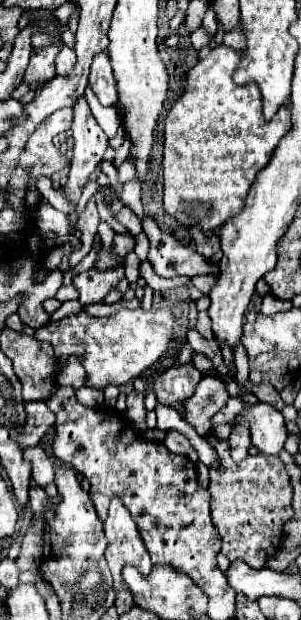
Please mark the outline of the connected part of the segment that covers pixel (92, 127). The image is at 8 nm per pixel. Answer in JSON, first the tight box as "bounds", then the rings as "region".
{"bounds":[63,97,109,203],"region":[[[85,97],[77,99],[73,105],[73,159],[67,183],[63,187],[63,195],[69,203],[77,203],[85,183],[89,181],[91,173],[97,171],[99,163],[103,161],[103,153],[109,145],[105,131],[95,121]]]}

